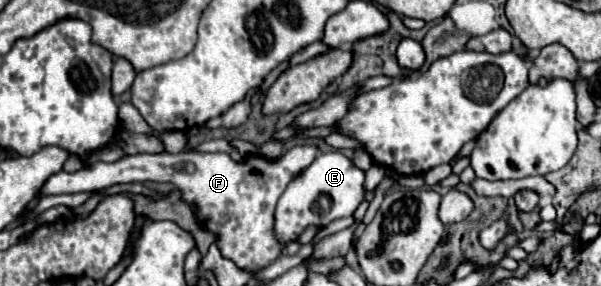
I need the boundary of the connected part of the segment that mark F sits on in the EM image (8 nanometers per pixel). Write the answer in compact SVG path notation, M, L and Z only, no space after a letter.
M294 146L276 160L266 160L264 156L252 156L246 162L232 162L228 154L208 154L208 152L180 152L180 154L126 154L116 162L96 162L84 166L78 172L56 172L50 176L38 196L52 194L76 194L94 192L114 184L132 182L172 182L180 188L182 198L188 204L198 206L198 216L206 222L210 232L218 234L220 252L234 260L240 268L260 268L272 264L282 250L282 244L274 238L274 208L286 184L294 174L302 172L316 158L314 146Z

